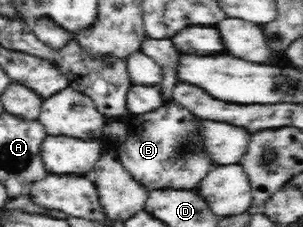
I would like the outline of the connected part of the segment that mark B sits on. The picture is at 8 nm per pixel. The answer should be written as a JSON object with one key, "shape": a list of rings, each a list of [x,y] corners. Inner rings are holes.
{"shape":[[[174,100],[166,101],[162,106],[156,107],[156,110],[144,114],[129,114],[124,120],[128,130],[128,140],[118,148],[120,162],[124,162],[124,166],[128,166],[128,172],[150,190],[164,188],[164,186],[176,190],[193,190],[212,169],[216,168],[217,164],[206,152],[205,140],[200,136],[200,130],[196,126],[198,118],[180,103]]]}

